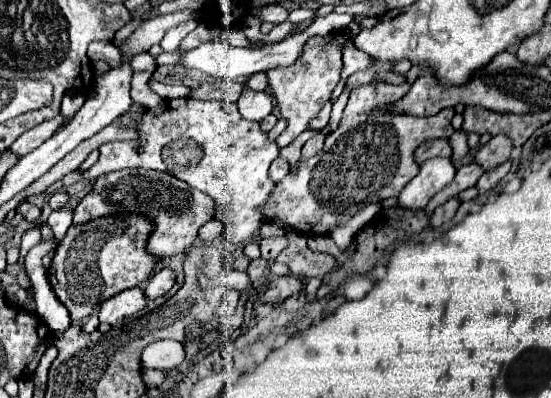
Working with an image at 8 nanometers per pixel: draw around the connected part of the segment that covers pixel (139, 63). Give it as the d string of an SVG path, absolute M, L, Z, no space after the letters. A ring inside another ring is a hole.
M147 52L145 54L137 54L137 58L131 60L129 64L131 64L133 72L141 72L141 70L149 70L149 68L155 68L157 66L155 60L153 60L153 56L147 54Z

